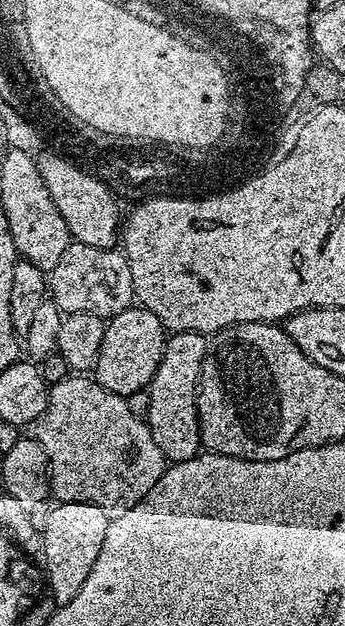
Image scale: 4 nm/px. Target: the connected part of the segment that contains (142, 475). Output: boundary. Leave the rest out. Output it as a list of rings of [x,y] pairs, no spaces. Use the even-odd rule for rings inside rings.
[[[70,376],[74,378],[66,378],[63,382],[58,382],[55,386],[49,387],[47,396],[45,398],[45,406],[40,414],[36,418],[36,425],[32,431],[33,437],[36,439],[39,446],[46,453],[46,465],[48,467],[48,490],[51,495],[55,494],[55,499],[58,502],[83,502],[84,504],[92,504],[93,506],[100,506],[103,508],[111,508],[118,501],[122,501],[122,504],[130,504],[135,500],[142,497],[154,482],[157,480],[162,471],[166,469],[168,463],[165,458],[162,457],[162,453],[159,449],[152,444],[152,438],[146,428],[145,421],[141,417],[138,418],[130,411],[126,410],[127,399],[121,394],[113,394],[108,392],[98,382],[95,382],[93,377],[90,376]]]

